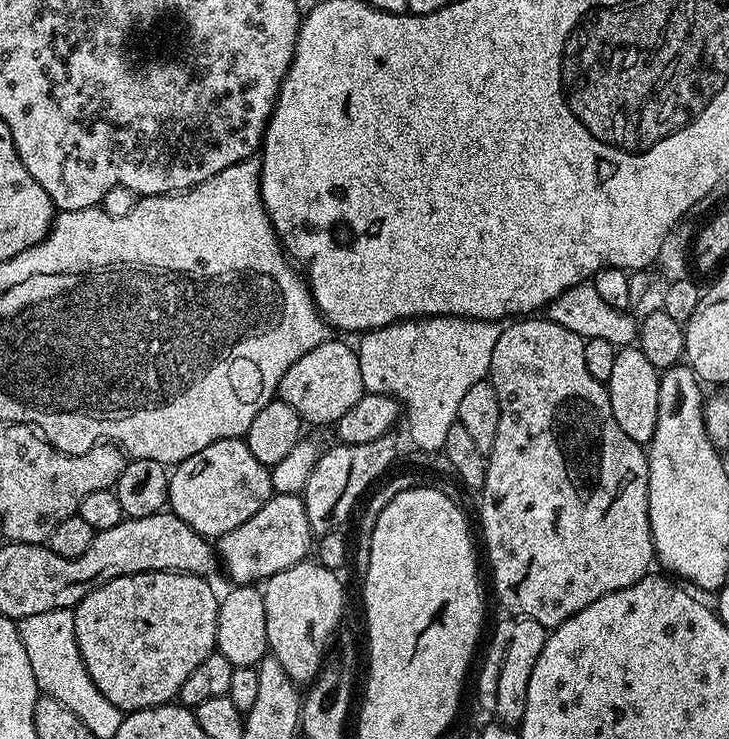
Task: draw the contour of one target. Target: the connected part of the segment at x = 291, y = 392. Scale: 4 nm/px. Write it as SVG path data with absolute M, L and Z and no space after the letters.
M335 338L314 346L310 354L302 354L302 358L298 358L298 362L294 362L294 366L282 374L278 389L278 399L294 409L305 425L335 425L342 414L346 414L346 410L350 410L350 406L357 404L364 395L366 393L356 348Z

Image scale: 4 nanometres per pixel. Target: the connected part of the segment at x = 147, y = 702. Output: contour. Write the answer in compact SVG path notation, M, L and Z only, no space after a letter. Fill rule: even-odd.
M136 572L133 576L119 576L113 580L107 580L105 584L100 584L91 592L86 593L80 603L76 605L72 617L74 618L74 638L78 644L80 658L94 686L106 698L106 702L114 702L120 711L127 714L137 712L143 708L156 708L159 704L166 704L175 701L180 695L182 682L190 678L190 674L209 654L217 651L216 647L216 627L218 626L218 614L220 613L220 600L218 592L208 585L209 581L202 576L190 576L186 572Z

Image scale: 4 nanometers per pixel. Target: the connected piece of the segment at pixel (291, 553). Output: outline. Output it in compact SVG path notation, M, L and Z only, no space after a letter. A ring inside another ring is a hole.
M273 495L254 514L254 518L246 518L242 526L230 530L215 541L214 548L218 553L219 563L222 565L222 572L229 576L236 586L256 586L268 580L274 574L282 570L292 568L301 563L309 555L304 549L304 544L313 547L314 537L310 528L304 528L306 510L300 512L304 505L303 499L298 504L300 496L294 500L277 500Z

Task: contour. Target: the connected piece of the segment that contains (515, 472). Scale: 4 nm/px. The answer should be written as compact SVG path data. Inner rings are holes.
M520 318L509 328L505 327L500 333L498 343L494 345L494 358L490 358L490 370L488 376L490 382L494 386L494 390L498 394L498 402L500 403L500 413L498 414L498 434L494 434L494 446L492 451L487 453L486 478L484 479L484 487L479 493L480 496L480 528L484 531L484 544L488 547L488 560L492 563L492 584L496 587L496 596L500 599L500 604L504 608L509 608L513 617L524 616L528 620L538 622L546 630L557 628L562 622L566 622L574 614L578 614L578 610L582 610L586 606L590 606L590 602L598 602L598 598L602 598L606 594L610 594L614 590L622 590L634 586L634 582L641 580L643 576L649 575L651 564L654 564L654 553L652 550L652 535L650 534L650 514L648 513L648 458L645 449L641 445L636 444L626 434L622 434L622 426L618 426L618 422L614 422L614 410L610 410L610 398L608 397L607 387L598 378L594 378L594 374L590 374L590 370L586 370L586 356L584 354L584 337L574 334L570 330L566 330L566 326L558 326L553 320L547 318Z

